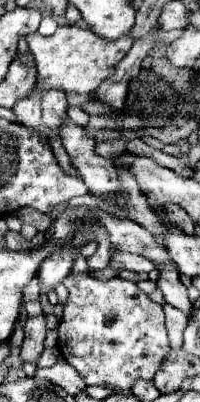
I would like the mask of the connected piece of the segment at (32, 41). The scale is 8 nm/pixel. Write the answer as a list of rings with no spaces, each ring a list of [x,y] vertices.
[[[60,26],[52,36],[42,36],[38,32],[28,34],[26,42],[36,58],[38,86],[88,94],[94,92],[102,84],[102,80],[112,76],[114,68],[128,54],[134,40],[130,40],[130,34],[118,40],[106,40],[92,30],[82,30],[80,26]]]

